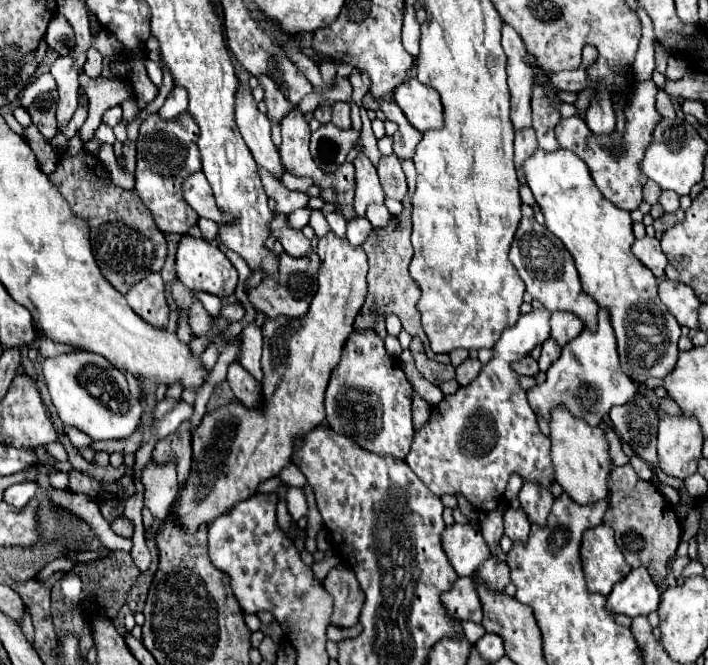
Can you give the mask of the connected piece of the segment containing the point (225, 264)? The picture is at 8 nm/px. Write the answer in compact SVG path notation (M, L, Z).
M184 235L178 243L176 275L188 289L206 291L216 297L230 297L238 285L238 273L234 269L234 265L228 261L228 257L216 245L212 245L204 239L194 239L190 235Z

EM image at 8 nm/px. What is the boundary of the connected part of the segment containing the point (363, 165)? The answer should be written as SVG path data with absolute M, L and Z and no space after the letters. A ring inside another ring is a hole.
M358 153L354 159L356 167L356 195L354 195L354 209L359 216L364 216L368 205L384 203L384 191L378 181L378 173L372 167L370 159L364 153Z

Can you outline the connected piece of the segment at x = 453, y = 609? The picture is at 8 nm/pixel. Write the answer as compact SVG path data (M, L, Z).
M460 577L448 593L442 593L442 605L454 619L474 623L482 621L480 599L470 577Z

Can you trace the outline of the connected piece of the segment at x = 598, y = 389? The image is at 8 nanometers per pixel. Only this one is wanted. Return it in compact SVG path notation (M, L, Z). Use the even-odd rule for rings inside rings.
M600 309L598 313L598 331L590 333L588 329L584 329L576 339L564 345L560 359L550 365L546 375L548 379L544 383L528 391L530 407L536 411L536 415L542 415L544 419L550 419L550 411L562 405L574 417L582 417L582 421L586 421L588 425L598 425L602 417L610 411L610 407L624 405L638 391L636 385L620 371L616 337L606 309Z

